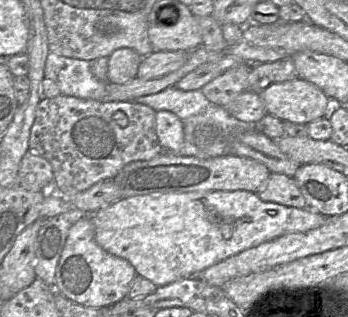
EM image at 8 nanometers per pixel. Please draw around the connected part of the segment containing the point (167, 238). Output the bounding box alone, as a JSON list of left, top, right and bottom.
[87,190,326,286]

